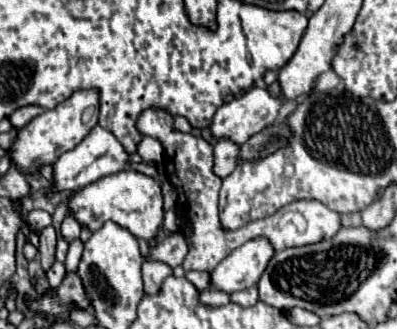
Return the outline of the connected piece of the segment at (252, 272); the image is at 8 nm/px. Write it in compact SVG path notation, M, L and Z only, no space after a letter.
M267 237L249 239L215 267L211 273L211 285L225 293L249 289L257 285L273 255L275 249Z

